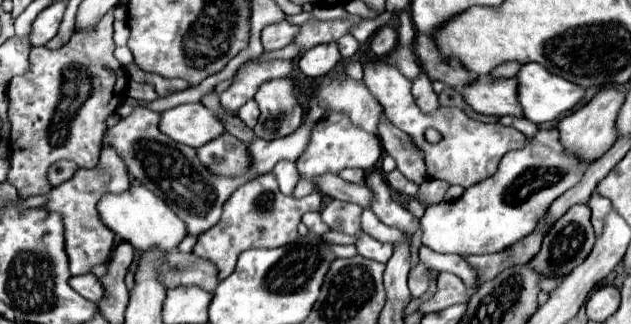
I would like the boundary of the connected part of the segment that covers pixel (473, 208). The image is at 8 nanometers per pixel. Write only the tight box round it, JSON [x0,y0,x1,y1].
[422,129,590,257]

